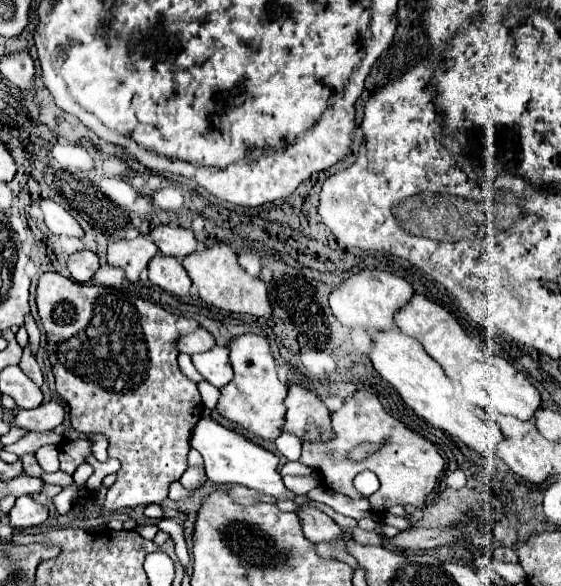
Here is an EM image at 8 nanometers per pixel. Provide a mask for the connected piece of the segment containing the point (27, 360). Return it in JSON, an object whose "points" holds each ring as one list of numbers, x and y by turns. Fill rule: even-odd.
{"points":[[28,346,24,348,24,356,22,356,22,360,20,360,18,366,22,368,22,372,24,372,32,382,36,382,38,386,42,386,42,382,44,382,42,372,40,372,40,368,38,368,38,362,36,362,34,354,30,354,30,348,28,348]]}

